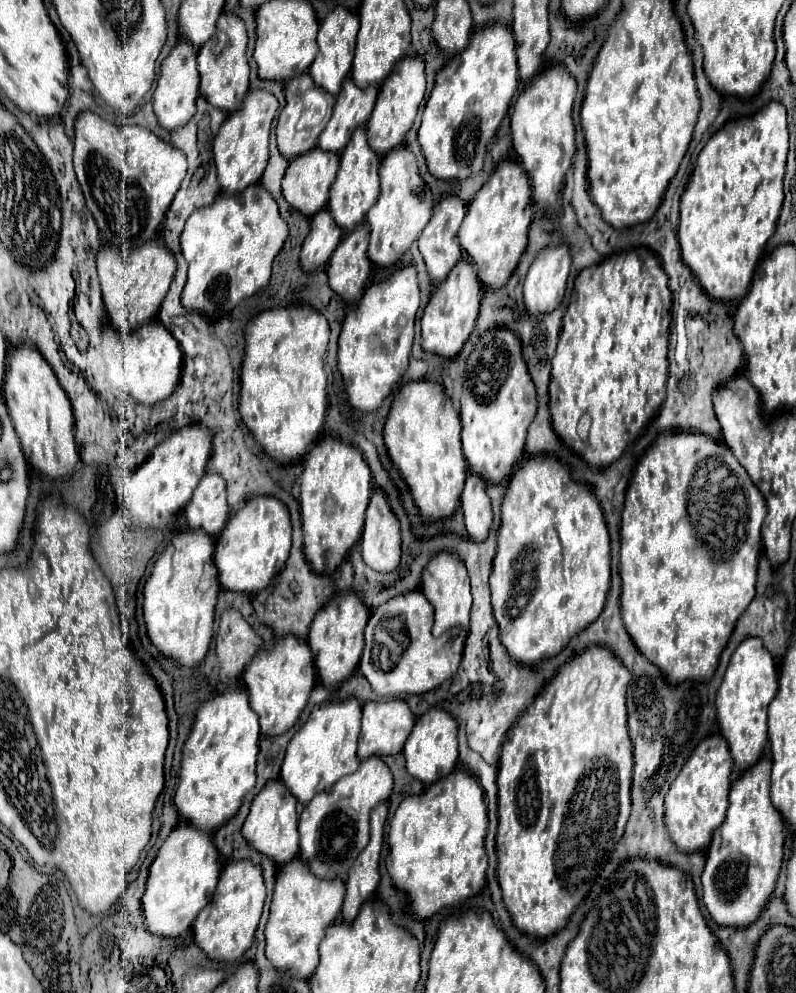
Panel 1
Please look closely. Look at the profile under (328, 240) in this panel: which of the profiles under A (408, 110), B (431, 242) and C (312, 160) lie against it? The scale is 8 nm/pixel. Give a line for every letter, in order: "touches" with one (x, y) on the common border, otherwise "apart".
A: apart
B: apart
C: touches (316, 213)

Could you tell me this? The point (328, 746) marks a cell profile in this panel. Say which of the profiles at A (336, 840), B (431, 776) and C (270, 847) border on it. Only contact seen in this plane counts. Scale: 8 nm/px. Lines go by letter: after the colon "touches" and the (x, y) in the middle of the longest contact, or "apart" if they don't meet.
A: touches (335, 783)
B: apart
C: touches (288, 789)

